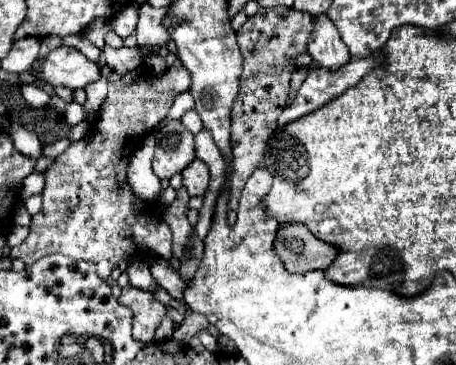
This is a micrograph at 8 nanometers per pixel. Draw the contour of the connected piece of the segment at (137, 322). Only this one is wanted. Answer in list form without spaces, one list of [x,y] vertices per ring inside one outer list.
[[[125,286],[119,304],[131,308],[133,312],[133,338],[149,344],[155,336],[157,326],[165,318],[165,306],[147,290]]]

